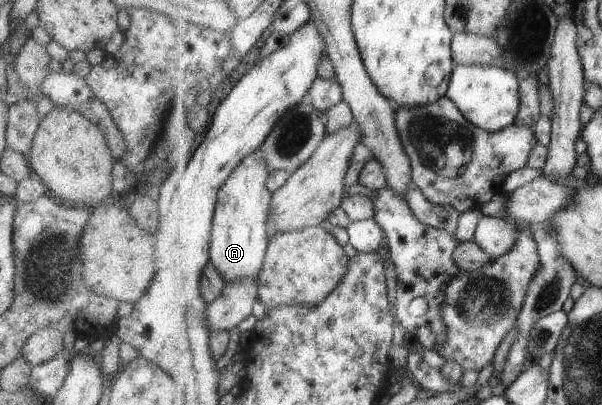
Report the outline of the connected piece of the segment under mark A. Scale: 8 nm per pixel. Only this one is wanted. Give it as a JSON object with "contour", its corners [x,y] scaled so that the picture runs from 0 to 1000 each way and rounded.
{"contour":[[[430,365],[410,383],[364,469],[349,640],[375,699],[404,686],[427,691],[442,644],[442,620],[449,602],[445,551],[453,481],[445,462],[445,442],[452,422],[444,407],[437,370]]]}

